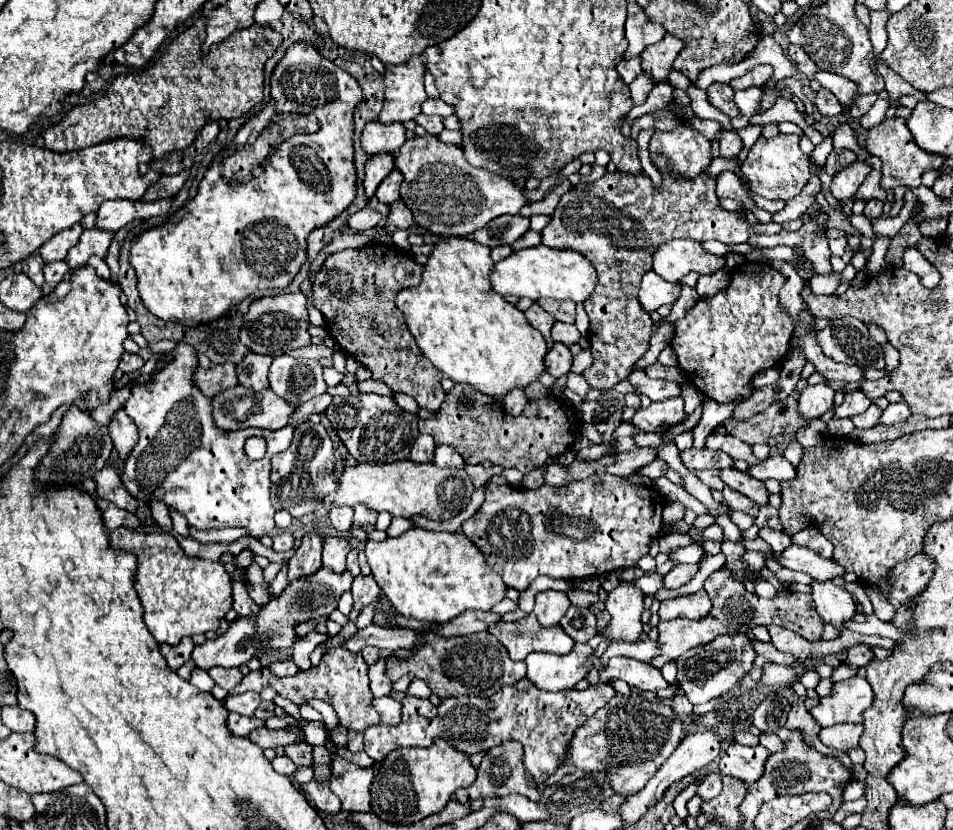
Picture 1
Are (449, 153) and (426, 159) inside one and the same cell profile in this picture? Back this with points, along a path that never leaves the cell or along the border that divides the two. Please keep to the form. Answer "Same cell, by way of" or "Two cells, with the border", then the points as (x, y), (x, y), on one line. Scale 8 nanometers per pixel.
Same cell, by way of (437, 156)

